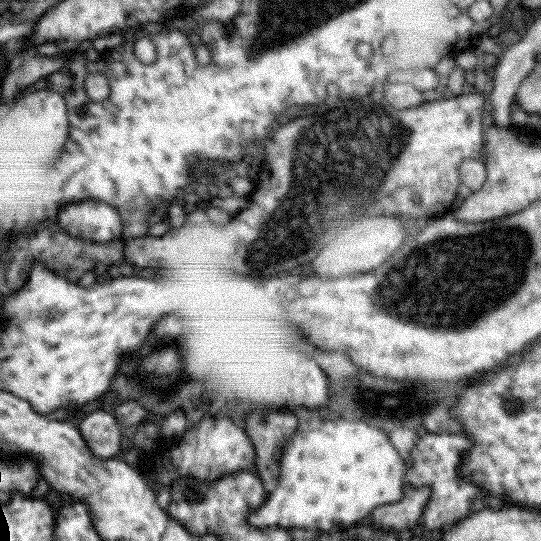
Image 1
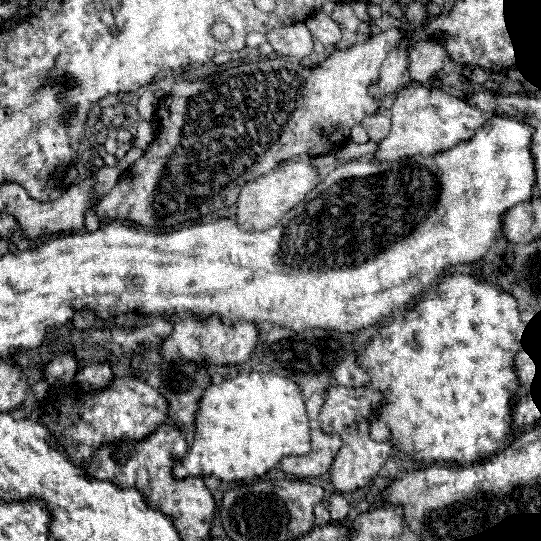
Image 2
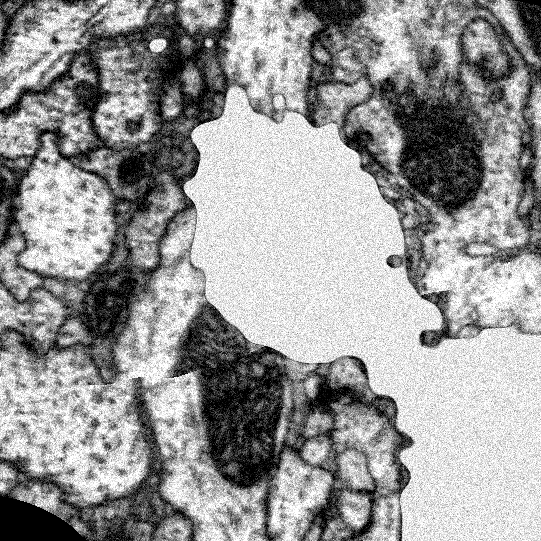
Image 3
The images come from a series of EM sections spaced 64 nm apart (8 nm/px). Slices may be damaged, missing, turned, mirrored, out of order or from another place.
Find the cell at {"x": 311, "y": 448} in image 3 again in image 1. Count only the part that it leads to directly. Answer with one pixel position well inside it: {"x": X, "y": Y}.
{"x": 473, "y": 174}

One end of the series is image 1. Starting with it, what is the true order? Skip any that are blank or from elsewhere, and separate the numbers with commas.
1, 2, 3

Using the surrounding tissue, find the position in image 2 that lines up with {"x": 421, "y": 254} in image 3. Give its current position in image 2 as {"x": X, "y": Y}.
{"x": 141, "y": 84}

